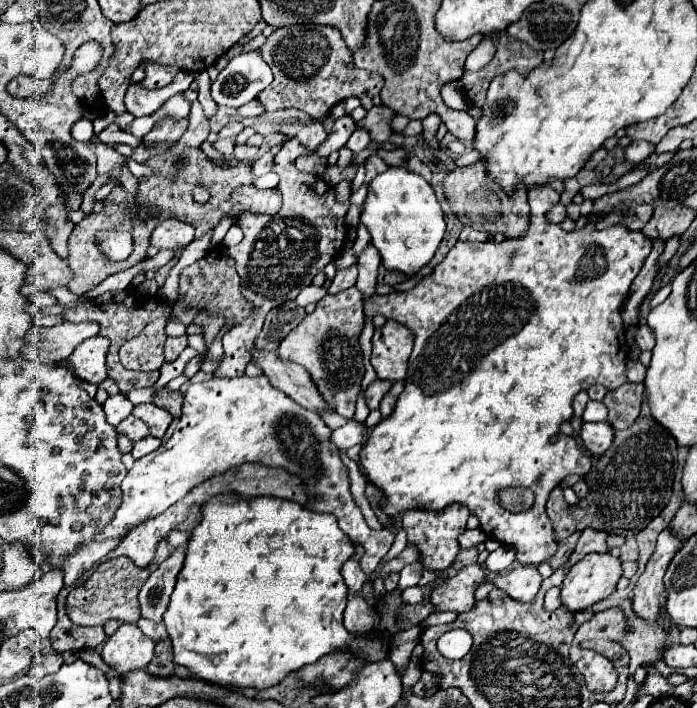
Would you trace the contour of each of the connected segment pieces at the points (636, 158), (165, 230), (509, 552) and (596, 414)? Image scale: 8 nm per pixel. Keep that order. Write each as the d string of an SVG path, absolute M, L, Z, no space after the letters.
M646 141L630 143L630 145L624 149L624 157L626 157L626 161L630 161L630 163L640 163L640 161L644 161L650 153L654 153L654 143L646 143Z
M166 219L162 221L150 237L150 243L156 249L176 249L176 247L186 247L194 241L194 227L176 219Z
M502 545L502 547L498 547L496 551L492 551L492 553L488 555L486 567L488 567L490 571L504 571L504 569L508 569L514 561L516 561L514 549L510 549L508 545Z
M590 401L584 411L584 421L606 421L608 409L602 401Z

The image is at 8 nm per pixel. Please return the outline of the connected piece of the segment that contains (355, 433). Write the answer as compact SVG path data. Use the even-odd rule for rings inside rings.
M350 421L344 427L332 431L332 443L338 449L350 449L350 447L362 443L362 433L364 433L364 425Z

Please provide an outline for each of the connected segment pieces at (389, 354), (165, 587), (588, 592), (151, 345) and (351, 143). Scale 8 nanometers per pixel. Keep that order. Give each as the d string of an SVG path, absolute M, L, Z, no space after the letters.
M386 321L384 327L376 329L372 337L372 357L370 357L376 375L388 381L402 381L406 377L406 365L412 353L412 343L414 343L414 333L398 321Z
M176 551L172 553L144 583L144 587L140 589L138 601L140 601L140 609L142 609L142 617L146 617L148 621L154 623L162 623L164 613L166 613L166 603L170 601L172 589L176 585L176 577L182 569L182 561L184 561L184 553Z
M590 553L584 559L580 559L576 565L570 567L564 583L562 583L562 603L572 611L582 611L596 601L608 597L616 591L616 583L622 577L622 561L618 557L612 557L610 553Z
M168 319L152 321L138 337L126 341L120 347L120 363L134 371L154 371L164 363L164 343L166 343L166 323Z
M356 129L356 131L350 135L346 147L348 147L352 153L356 153L356 151L362 151L368 143L370 143L370 133L366 133L366 129Z

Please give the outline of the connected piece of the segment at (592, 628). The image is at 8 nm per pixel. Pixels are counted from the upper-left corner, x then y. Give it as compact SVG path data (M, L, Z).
M606 609L600 613L594 613L594 617L586 623L580 625L576 633L576 641L584 639L608 639L608 641L618 641L626 633L626 615L622 609Z

